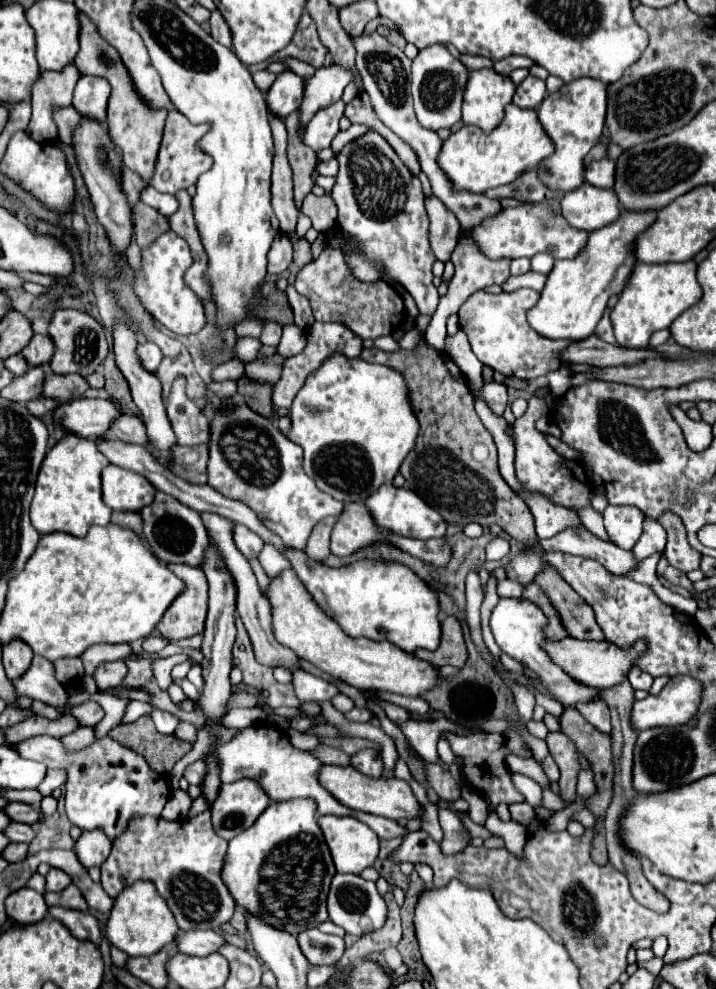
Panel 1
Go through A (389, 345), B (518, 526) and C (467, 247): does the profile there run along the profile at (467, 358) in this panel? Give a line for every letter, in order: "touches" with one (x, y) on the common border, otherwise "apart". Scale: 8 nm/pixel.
A: apart
B: touches (457, 367)
C: touches (444, 343)

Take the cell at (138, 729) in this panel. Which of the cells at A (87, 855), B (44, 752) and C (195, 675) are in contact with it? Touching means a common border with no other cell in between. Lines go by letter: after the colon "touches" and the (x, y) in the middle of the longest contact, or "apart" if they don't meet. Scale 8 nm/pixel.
A: apart
B: touches (137, 753)
C: apart

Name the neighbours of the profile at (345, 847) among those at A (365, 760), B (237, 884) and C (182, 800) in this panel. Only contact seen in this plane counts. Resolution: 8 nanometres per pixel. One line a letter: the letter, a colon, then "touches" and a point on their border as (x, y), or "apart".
A: apart
B: touches (326, 843)
C: apart

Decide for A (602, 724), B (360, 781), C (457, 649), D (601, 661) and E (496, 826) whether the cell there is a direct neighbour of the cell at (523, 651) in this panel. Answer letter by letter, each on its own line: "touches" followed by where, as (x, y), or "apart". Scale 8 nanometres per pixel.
A: touches (586, 700)
B: apart
C: apart
D: touches (563, 670)
E: apart

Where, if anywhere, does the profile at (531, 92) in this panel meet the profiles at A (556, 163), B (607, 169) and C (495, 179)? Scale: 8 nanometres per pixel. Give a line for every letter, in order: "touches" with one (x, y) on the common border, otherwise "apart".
A: touches (542, 101)
B: apart
C: touches (523, 107)

